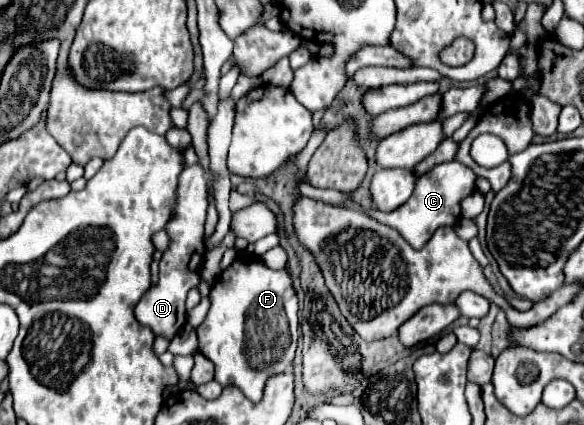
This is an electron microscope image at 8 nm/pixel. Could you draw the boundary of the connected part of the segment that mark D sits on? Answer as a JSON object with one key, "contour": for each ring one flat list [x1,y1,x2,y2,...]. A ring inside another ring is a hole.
{"contour":[[195,162,193,166,185,166,179,178,175,214,165,228,171,238,171,246,163,254,163,260,159,264,159,282,137,304,137,320,149,326,155,332,155,336,159,334,175,336,177,330,181,330,183,324,187,322,185,298,187,298,187,292,199,284,199,264,201,264,201,256,205,254,203,226,205,226,207,206,209,206,209,192,207,192,207,178,205,178,203,166,199,162]]}

